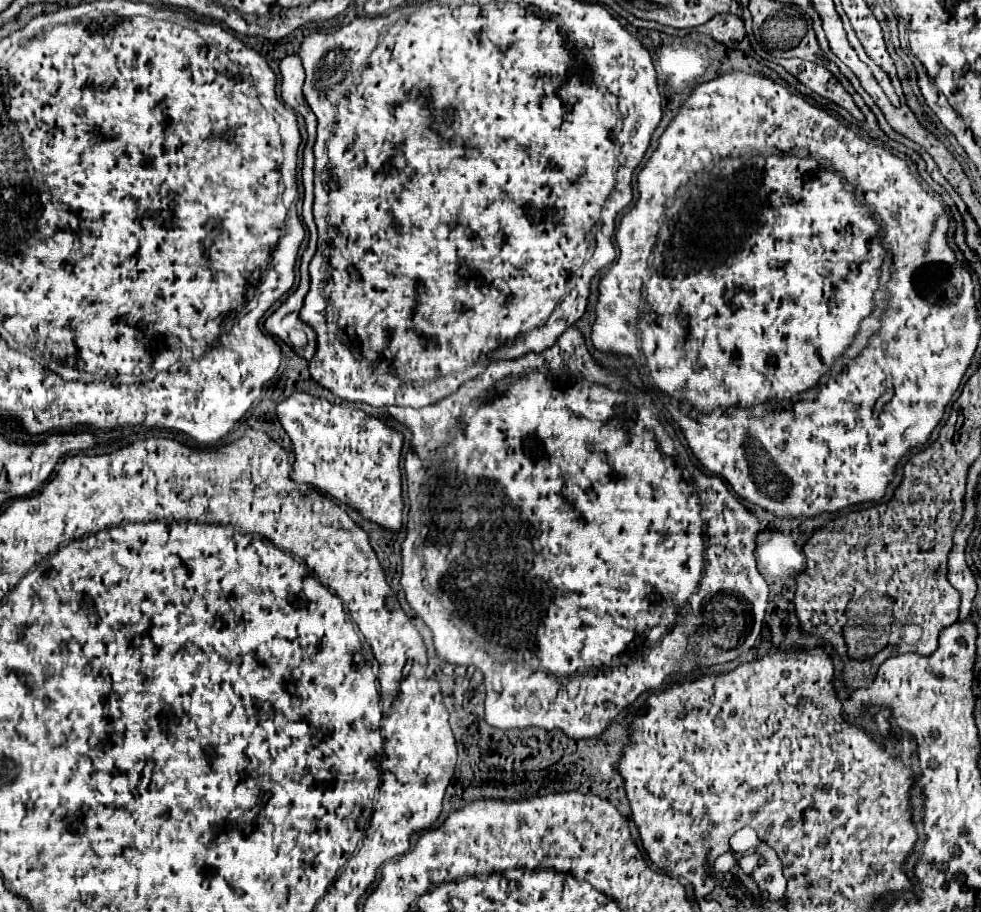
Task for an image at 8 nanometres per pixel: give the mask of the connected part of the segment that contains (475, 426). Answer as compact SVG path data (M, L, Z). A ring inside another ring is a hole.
M570 327L568 331L564 331L564 335L560 335L560 339L554 343L554 347L550 347L548 351L542 351L542 353L528 353L528 355L524 355L524 357L520 357L520 359L514 359L514 361L498 361L498 363L494 363L494 365L490 365L487 367L482 375L478 376L478 379L474 379L474 381L469 381L465 385L462 385L456 393L452 393L450 397L446 397L446 399L442 399L442 401L438 401L438 403L434 403L434 405L428 405L428 407L424 407L424 409L412 409L412 407L390 407L388 411L390 411L390 415L394 417L394 419L398 419L400 423L404 423L410 431L412 431L412 447L410 447L410 451L406 453L406 461L404 461L404 469L406 469L406 477L408 477L408 497L410 497L410 513L408 513L408 525L406 525L406 539L404 539L404 543L402 543L402 557L404 557L404 569L402 569L402 579L400 579L400 583L402 583L402 587L404 587L404 591L406 591L406 599L408 599L408 603L412 605L412 609L416 611L416 615L418 617L422 617L424 619L424 623L430 627L430 631L434 633L434 647L436 647L436 651L438 651L438 655L442 657L442 659L446 659L446 661L450 661L450 663L454 663L454 665L474 665L476 669L480 669L482 673L484 673L484 685L486 685L486 723L488 725L492 725L492 727L498 727L498 729L514 729L514 727L544 727L544 729L562 729L568 737L572 737L572 739L590 739L590 737L596 737L596 735L600 735L600 733L604 733L606 731L606 727L608 727L608 723L620 713L620 711L626 711L642 693L646 693L646 691L652 691L652 689L660 689L664 683L666 683L666 679L672 675L672 673L679 673L681 676L686 676L690 674L694 669L694 665L696 667L710 667L710 665L720 665L720 663L728 663L728 661L732 661L732 659L736 659L740 653L744 653L744 651L748 651L752 645L754 645L754 641L756 641L756 637L760 635L760 629L762 629L762 619L764 619L764 611L766 611L766 605L768 605L768 585L766 585L766 581L764 581L764 577L758 573L758 569L756 569L756 559L754 559L754 537L756 537L756 533L758 533L758 529L760 529L760 525L758 525L758 519L728 491L728 487L722 483L722 479L718 479L718 477L714 477L714 475L704 475L698 467L694 467L690 461L686 461L686 469L688 469L688 473L690 473L690 479L692 479L692 483L696 483L696 491L690 487L690 485L686 485L684 481L682 481L682 471L676 467L676 457L678 457L678 453L676 453L676 449L674 449L674 443L672 443L672 439L666 435L666 431L664 431L664 427L662 427L662 423L652 415L652 411L650 411L650 407L646 407L646 401L644 403L640 403L640 401L636 401L634 397L628 397L626 393L622 393L622 391L610 391L611 390L620 390L622 388L627 388L632 390L631 392L634 393L636 390L628 383L624 383L620 377L616 377L616 375L612 375L612 373L608 373L606 369L602 369L600 365L596 365L596 361L590 357L590 353L588 353L588 349L586 349L586 343L584 343L584 337L582 337L582 333L576 329L576 327ZM540 365L544 365L544 367L548 367L548 369L554 369L554 367L560 367L560 371L542 371L542 369L532 369L532 367L540 367ZM564 367L568 367L568 369L574 369L576 373L580 373L580 375L584 375L586 379L592 379L592 383L588 383L586 379L582 379L580 375L572 375L572 371L564 371ZM476 395L484 395L484 399L482 401L478 401L476 399Z

